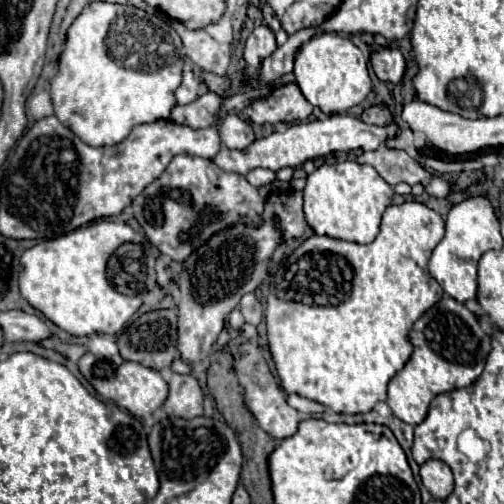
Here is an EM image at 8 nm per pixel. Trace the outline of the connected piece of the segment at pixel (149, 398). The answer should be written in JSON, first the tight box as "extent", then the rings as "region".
{"extent":[78,352,168,418],"region":[[[88,352],[80,358],[78,368],[80,368],[82,376],[94,386],[94,390],[100,396],[104,396],[106,400],[112,400],[120,408],[126,408],[130,414],[134,414],[138,418],[152,416],[152,412],[158,410],[164,404],[164,400],[168,398],[168,384],[164,382],[160,372],[144,368],[138,362],[128,362],[128,360],[120,360],[120,358],[112,358],[112,362],[108,362],[108,360],[100,360]]]}

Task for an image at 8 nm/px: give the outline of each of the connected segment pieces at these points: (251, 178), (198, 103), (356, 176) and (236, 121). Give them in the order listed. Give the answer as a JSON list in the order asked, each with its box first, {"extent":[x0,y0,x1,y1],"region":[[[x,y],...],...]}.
[{"extent":[246,168,276,188],"region":[[[254,168],[254,170],[250,170],[248,174],[246,174],[246,180],[250,182],[250,184],[254,184],[256,188],[258,186],[266,186],[266,182],[272,182],[276,178],[276,174],[272,172],[272,170],[264,170],[264,168]]]},{"extent":[170,92,222,128],"region":[[[206,92],[204,96],[196,98],[194,102],[186,106],[176,106],[170,114],[170,118],[178,124],[186,124],[190,128],[206,128],[214,124],[214,116],[222,104],[222,96],[216,92]]]},{"extent":[304,162,394,244],"region":[[[340,162],[340,164],[323,164],[316,168],[312,174],[306,178],[306,188],[304,188],[304,214],[308,226],[320,234],[320,236],[330,236],[346,242],[358,242],[358,244],[370,244],[378,232],[380,232],[380,222],[386,206],[392,202],[394,190],[384,182],[384,178],[372,168],[372,166],[360,166],[356,162]]]},{"extent":[220,116,256,152],"region":[[[226,116],[226,120],[220,124],[220,138],[224,146],[240,152],[244,152],[256,140],[252,126],[238,116]]]}]

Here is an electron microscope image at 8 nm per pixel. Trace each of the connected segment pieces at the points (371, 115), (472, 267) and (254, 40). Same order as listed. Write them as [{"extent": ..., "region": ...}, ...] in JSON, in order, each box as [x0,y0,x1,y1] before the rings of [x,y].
[{"extent":[360,104,394,124],"region":[[[376,104],[376,106],[370,106],[368,110],[362,112],[360,116],[364,122],[368,124],[386,124],[386,122],[392,122],[394,120],[394,114],[384,106],[384,104]]]},{"extent":[428,198,502,302],"region":[[[468,198],[466,202],[456,204],[446,218],[446,236],[434,248],[428,260],[430,276],[458,302],[468,302],[478,298],[478,260],[484,252],[502,248],[500,224],[486,198]]]},{"extent":[244,24,276,68],"region":[[[262,24],[248,36],[246,48],[244,48],[244,60],[246,60],[248,66],[258,68],[260,62],[264,58],[268,58],[274,50],[276,50],[274,32],[266,24]]]}]

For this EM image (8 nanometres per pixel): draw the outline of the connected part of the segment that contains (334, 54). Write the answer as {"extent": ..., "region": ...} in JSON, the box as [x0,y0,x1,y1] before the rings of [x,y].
{"extent":[294,34,372,114],"region":[[[320,34],[306,42],[296,56],[294,76],[306,100],[318,106],[324,114],[350,110],[366,98],[372,86],[368,76],[368,60],[364,58],[362,50],[352,44],[352,40],[338,34]]]}

